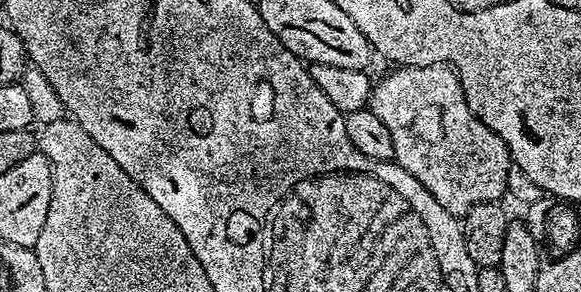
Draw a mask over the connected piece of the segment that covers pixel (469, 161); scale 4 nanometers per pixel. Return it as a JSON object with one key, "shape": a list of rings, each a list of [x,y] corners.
{"shape":[[[404,65],[392,68],[392,70],[392,73],[385,74],[380,81],[378,78],[372,84],[369,107],[373,111],[373,115],[377,115],[377,119],[381,119],[381,123],[385,123],[389,136],[393,138],[395,164],[400,165],[409,175],[413,175],[413,179],[417,179],[417,183],[421,183],[421,187],[425,187],[425,191],[429,191],[429,195],[433,195],[433,199],[437,199],[437,203],[441,203],[441,207],[445,207],[445,211],[449,211],[457,218],[462,219],[477,203],[498,202],[499,196],[507,189],[507,180],[510,179],[511,173],[513,174],[511,152],[497,134],[489,131],[489,127],[485,127],[485,123],[481,123],[481,119],[477,119],[477,115],[473,115],[473,111],[469,111],[469,103],[465,103],[465,91],[459,82],[459,74],[449,65]]]}

